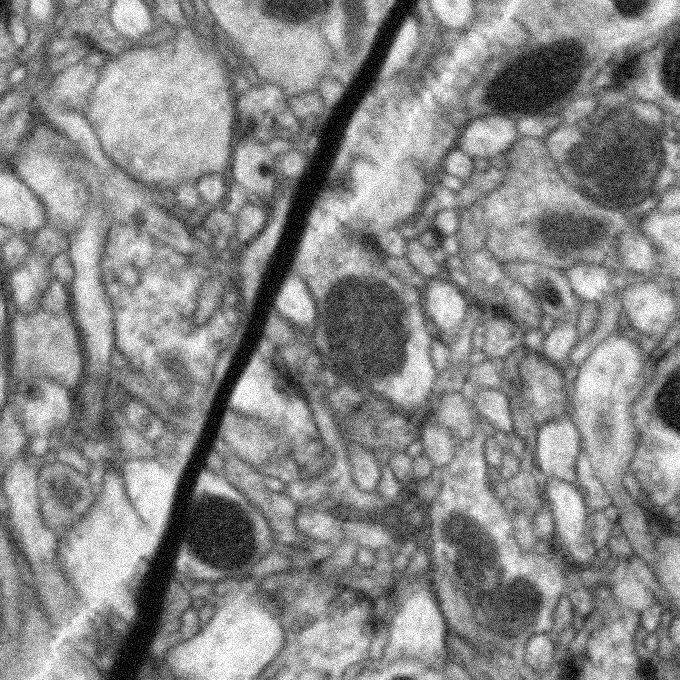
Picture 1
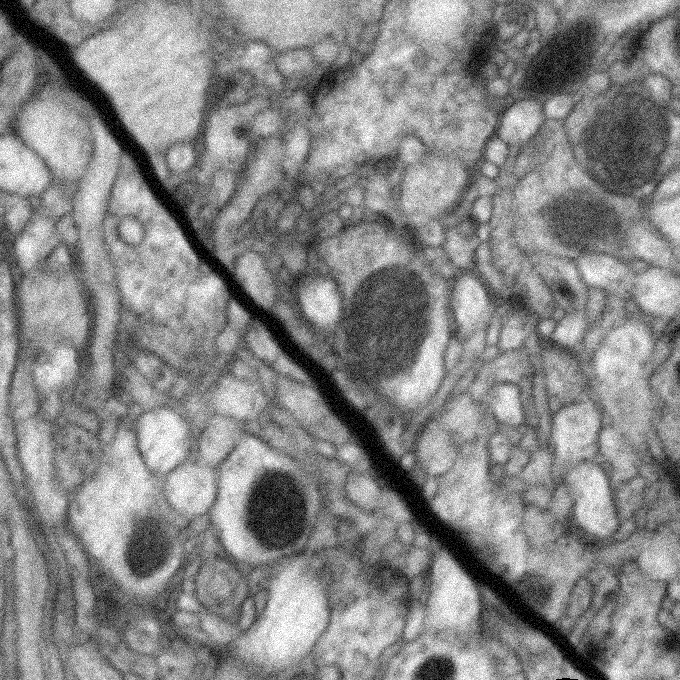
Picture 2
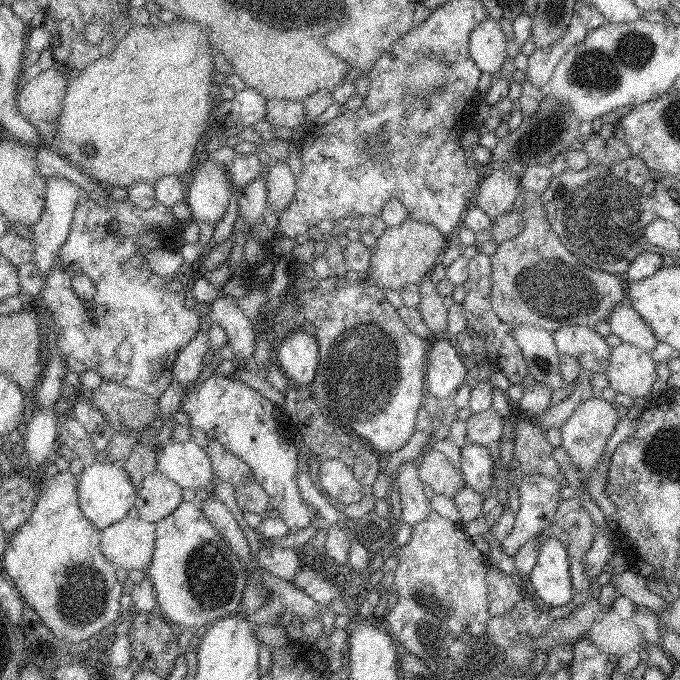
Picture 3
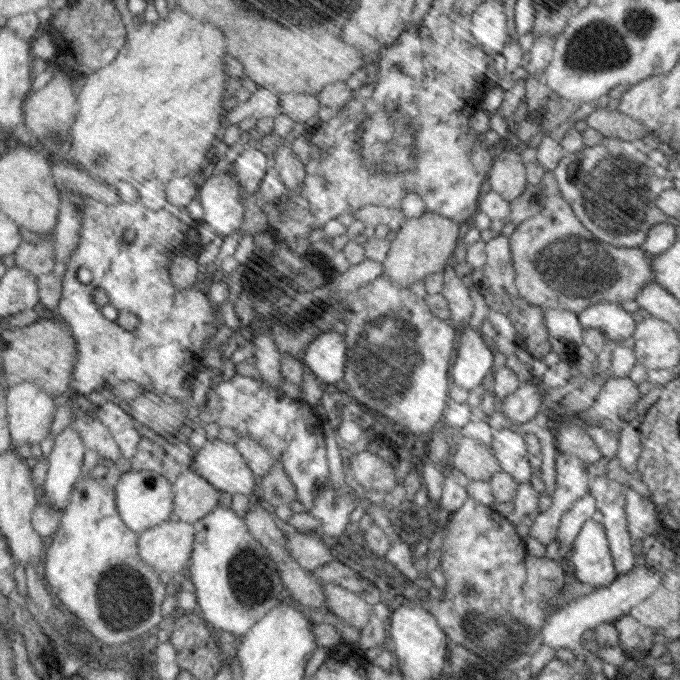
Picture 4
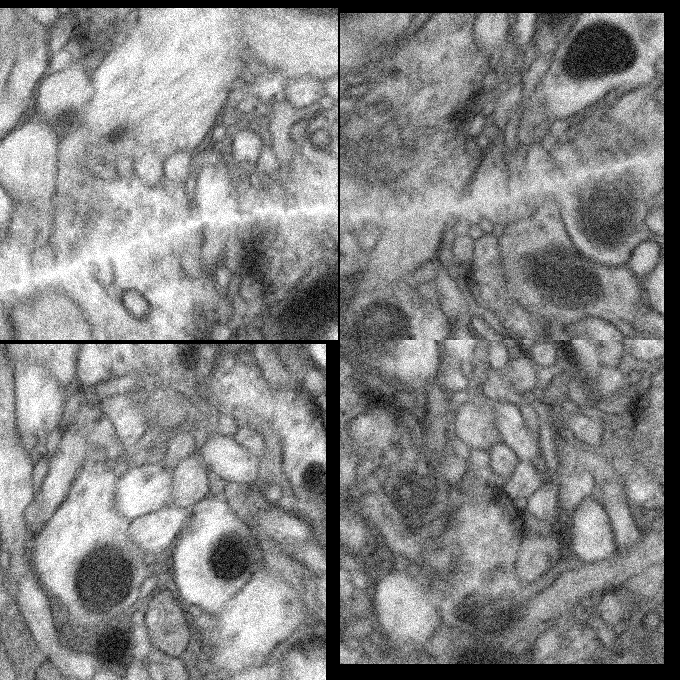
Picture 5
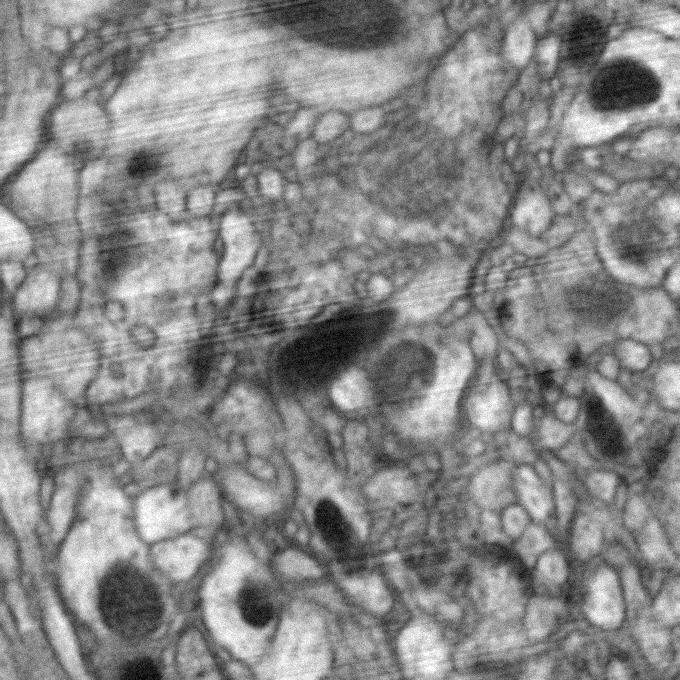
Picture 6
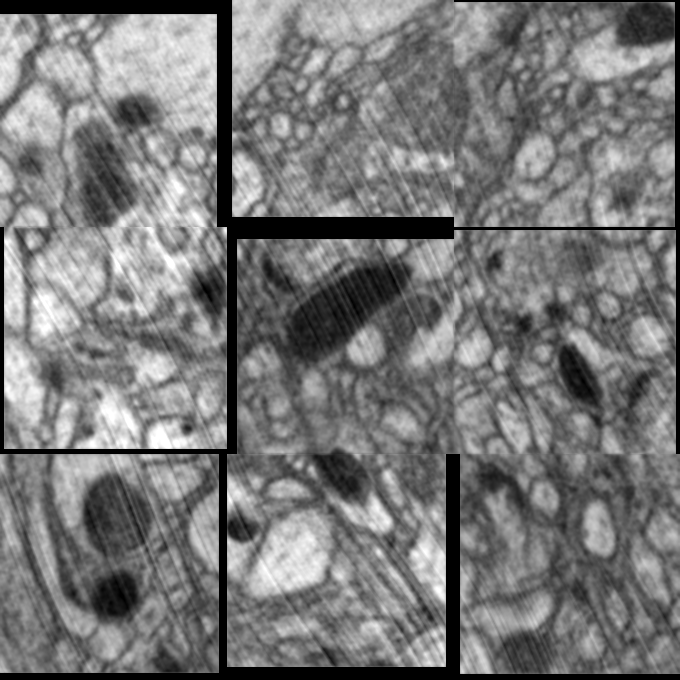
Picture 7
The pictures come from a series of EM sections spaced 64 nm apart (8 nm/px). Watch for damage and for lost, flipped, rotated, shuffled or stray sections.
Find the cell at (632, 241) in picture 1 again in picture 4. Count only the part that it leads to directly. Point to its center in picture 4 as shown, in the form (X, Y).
(652, 299)

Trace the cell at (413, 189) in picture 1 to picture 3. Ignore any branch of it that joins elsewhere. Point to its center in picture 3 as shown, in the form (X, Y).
(406, 252)

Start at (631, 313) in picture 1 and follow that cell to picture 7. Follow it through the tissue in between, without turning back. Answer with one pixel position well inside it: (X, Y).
(651, 336)

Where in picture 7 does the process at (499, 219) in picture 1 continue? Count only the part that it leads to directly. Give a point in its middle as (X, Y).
(567, 253)

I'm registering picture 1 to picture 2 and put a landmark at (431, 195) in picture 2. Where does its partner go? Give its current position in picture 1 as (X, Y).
(388, 205)

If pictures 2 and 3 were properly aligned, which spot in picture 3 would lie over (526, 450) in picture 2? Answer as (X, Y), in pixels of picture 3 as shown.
(490, 512)

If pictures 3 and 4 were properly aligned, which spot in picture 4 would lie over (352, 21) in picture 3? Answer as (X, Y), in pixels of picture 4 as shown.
(352, 13)

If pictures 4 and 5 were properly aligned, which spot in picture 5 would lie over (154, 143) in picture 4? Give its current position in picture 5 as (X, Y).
(157, 124)

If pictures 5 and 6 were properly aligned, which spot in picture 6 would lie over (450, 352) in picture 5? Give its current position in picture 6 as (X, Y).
(471, 418)

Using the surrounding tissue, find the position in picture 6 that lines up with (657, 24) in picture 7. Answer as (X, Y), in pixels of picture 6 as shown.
(632, 89)

